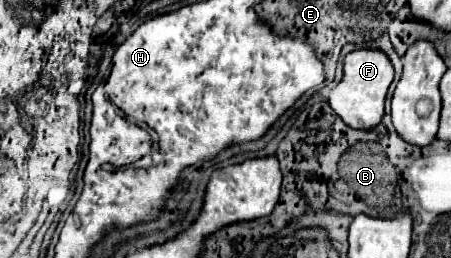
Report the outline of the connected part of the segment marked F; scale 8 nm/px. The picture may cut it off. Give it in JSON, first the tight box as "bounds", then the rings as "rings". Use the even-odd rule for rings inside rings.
{"bounds":[329,48,393,128],"rings":[[[379,48],[353,50],[343,60],[343,78],[329,90],[329,104],[351,128],[373,128],[383,118],[387,88],[393,82],[393,64]]]}

